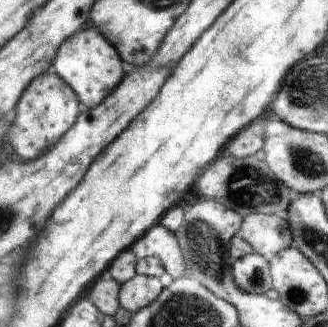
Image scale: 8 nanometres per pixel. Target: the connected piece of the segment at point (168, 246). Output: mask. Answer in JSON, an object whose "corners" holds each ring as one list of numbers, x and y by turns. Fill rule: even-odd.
{"corners":[[156,225,138,245,134,245,134,251,138,257,158,257,164,261,168,267,170,275,174,275,174,280,184,277,186,273,186,263,184,263,184,253,180,249,178,237,164,225]]}

